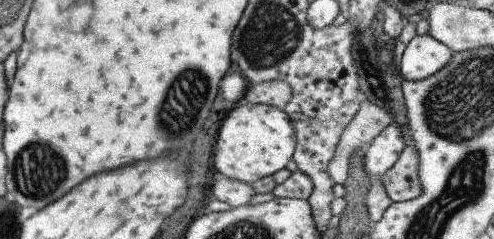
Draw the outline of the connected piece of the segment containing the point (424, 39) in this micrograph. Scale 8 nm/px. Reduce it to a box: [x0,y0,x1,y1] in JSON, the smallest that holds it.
[399,35,453,81]

